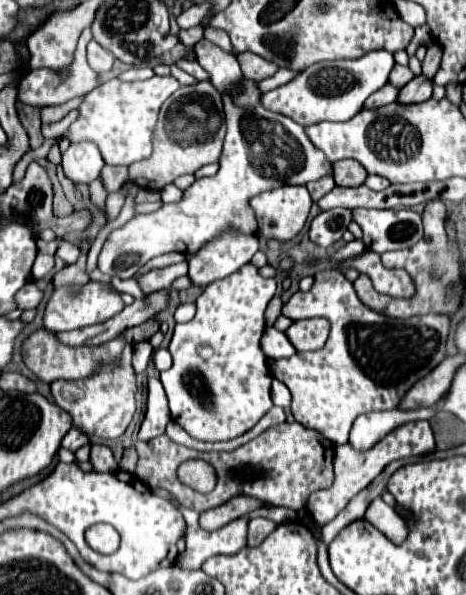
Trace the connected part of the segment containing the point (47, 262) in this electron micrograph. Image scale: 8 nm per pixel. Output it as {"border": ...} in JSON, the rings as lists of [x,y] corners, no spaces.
{"border":[[[39,255],[35,259],[31,274],[33,279],[43,279],[45,275],[49,275],[55,267],[55,259],[51,255]]]}

